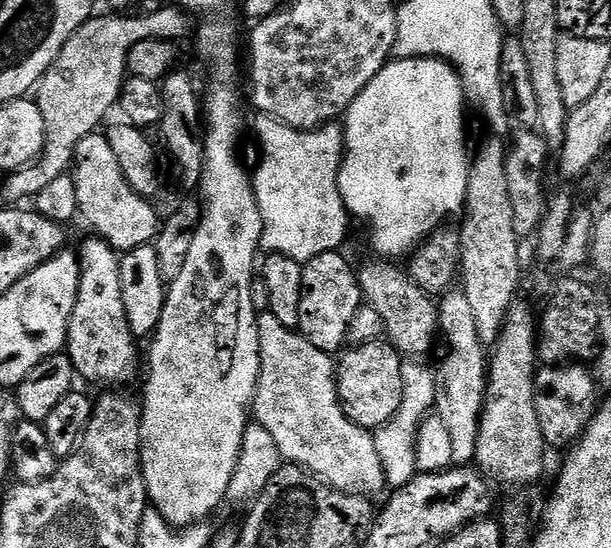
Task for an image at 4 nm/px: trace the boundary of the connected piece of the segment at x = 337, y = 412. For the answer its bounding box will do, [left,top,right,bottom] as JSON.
[252,311,386,498]

